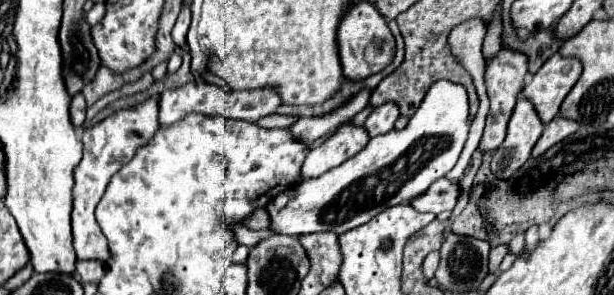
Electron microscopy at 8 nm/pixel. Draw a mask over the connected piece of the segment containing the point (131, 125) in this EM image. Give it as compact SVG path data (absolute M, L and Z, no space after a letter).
M150 99L146 103L136 105L134 109L124 109L102 123L84 129L82 143L84 143L84 157L74 169L74 209L72 209L72 233L74 233L74 249L78 259L96 259L106 263L110 259L110 249L106 237L102 235L96 219L94 207L102 199L106 185L110 183L112 175L128 163L140 147L144 147L154 133L158 131L158 99Z

